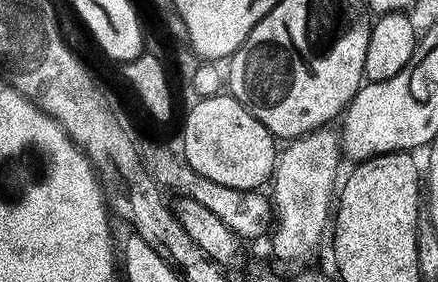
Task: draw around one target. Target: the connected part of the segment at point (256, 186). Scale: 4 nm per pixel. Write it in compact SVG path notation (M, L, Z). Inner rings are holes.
M230 95L201 97L195 103L184 117L182 157L187 165L223 187L259 190L267 186L276 172L278 156L278 141L272 132Z

